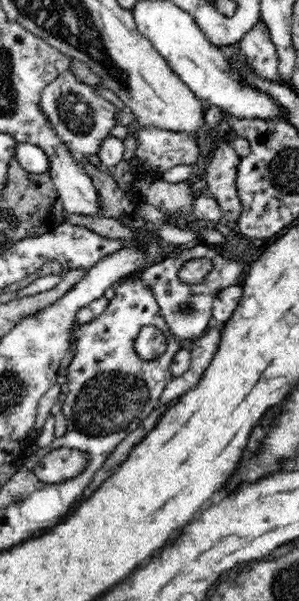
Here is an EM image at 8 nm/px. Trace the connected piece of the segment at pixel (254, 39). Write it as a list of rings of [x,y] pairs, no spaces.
[[[262,18],[244,34],[238,43],[238,49],[248,68],[252,68],[259,77],[269,81],[279,79],[278,52]]]

